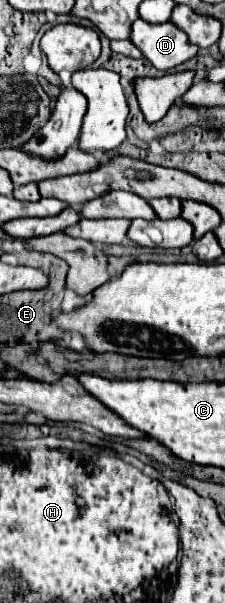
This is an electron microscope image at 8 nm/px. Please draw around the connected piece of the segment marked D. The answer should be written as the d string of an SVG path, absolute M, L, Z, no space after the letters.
M139 19L131 27L131 41L153 63L153 67L163 71L193 59L199 51L199 47L171 21L153 25Z

